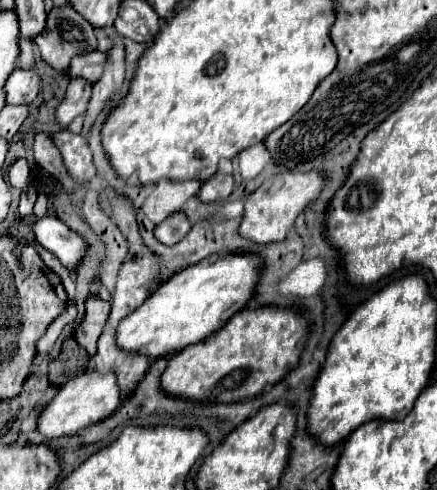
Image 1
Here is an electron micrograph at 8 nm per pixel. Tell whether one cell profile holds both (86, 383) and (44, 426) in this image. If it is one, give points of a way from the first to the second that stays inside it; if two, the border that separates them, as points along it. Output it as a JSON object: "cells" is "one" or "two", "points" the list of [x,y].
{"cells":"one","points":[[60,400]]}

